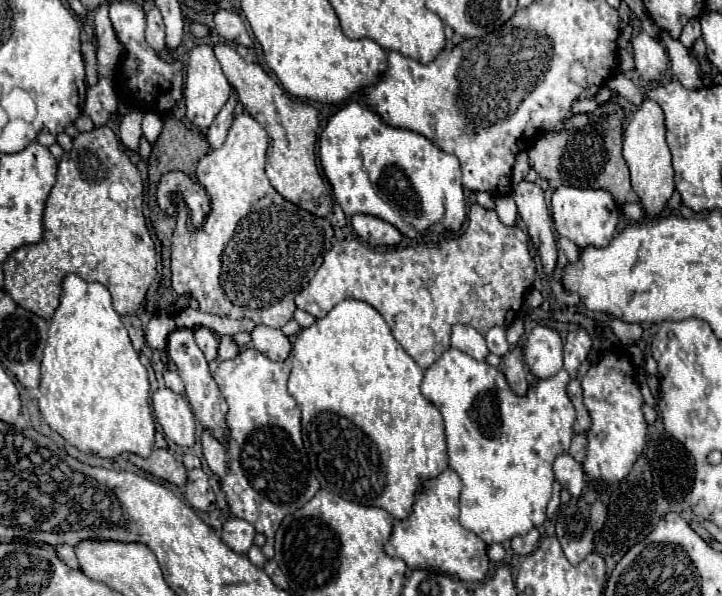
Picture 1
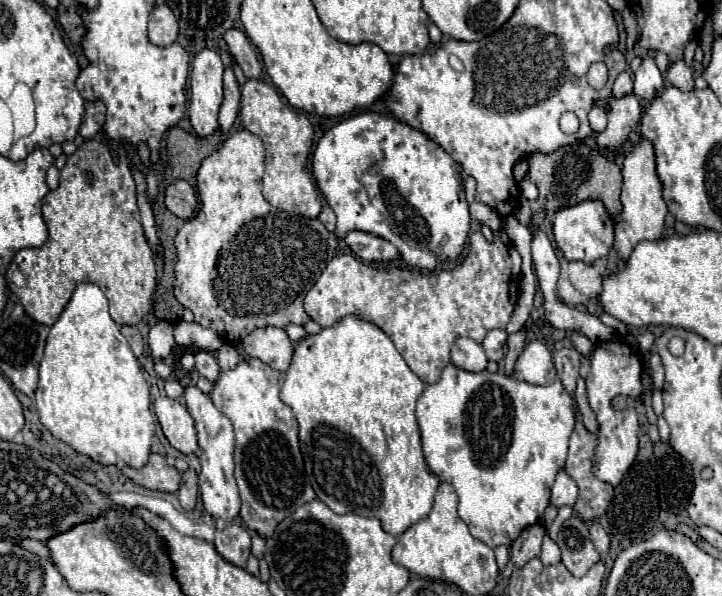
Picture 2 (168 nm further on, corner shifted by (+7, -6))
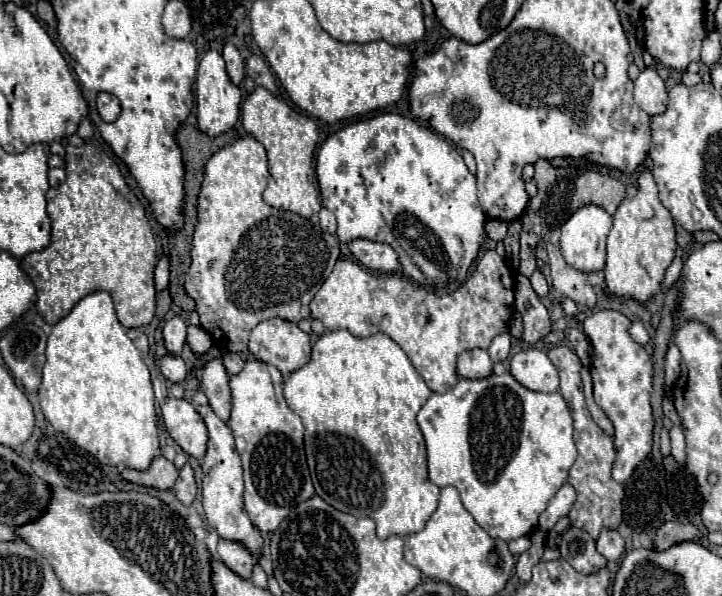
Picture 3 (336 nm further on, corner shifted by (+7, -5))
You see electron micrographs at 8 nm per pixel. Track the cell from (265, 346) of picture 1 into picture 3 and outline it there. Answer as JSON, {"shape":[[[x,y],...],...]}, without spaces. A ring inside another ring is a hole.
{"shape":[[[268,319],[254,327],[248,343],[250,353],[274,365],[284,377],[304,367],[312,353],[310,335],[286,319]]]}

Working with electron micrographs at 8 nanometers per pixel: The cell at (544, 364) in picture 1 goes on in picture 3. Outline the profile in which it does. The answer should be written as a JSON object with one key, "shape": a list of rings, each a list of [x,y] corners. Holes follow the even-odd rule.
{"shape":[[[526,349],[516,353],[510,361],[510,373],[530,391],[558,391],[558,371],[548,355],[540,349]]]}

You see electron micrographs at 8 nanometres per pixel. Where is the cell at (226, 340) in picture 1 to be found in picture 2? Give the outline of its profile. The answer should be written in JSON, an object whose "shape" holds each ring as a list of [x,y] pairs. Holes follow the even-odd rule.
{"shape":[[[224,344],[224,346],[216,352],[216,360],[218,360],[218,366],[220,366],[222,370],[230,370],[230,368],[234,368],[234,366],[238,364],[240,354],[234,350],[232,344]]]}

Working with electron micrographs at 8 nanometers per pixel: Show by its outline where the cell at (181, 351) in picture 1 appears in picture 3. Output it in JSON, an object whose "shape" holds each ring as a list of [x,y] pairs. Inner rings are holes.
{"shape":[[[208,405],[198,407],[198,413],[206,421],[208,435],[210,435],[208,451],[206,451],[206,457],[202,461],[202,471],[204,471],[204,477],[202,477],[202,505],[204,505],[204,511],[206,511],[206,519],[218,531],[218,535],[222,539],[242,543],[256,557],[264,547],[264,539],[262,539],[260,531],[252,525],[252,521],[248,519],[248,513],[244,509],[244,501],[242,501],[242,491],[244,491],[242,463],[240,463],[240,455],[234,449],[232,431],[224,421],[220,421],[214,415],[214,411]]]}

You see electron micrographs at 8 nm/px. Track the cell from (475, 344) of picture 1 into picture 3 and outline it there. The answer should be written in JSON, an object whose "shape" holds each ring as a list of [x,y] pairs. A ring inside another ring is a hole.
{"shape":[[[470,349],[458,357],[458,375],[466,379],[484,379],[484,375],[492,375],[492,365],[486,351]]]}

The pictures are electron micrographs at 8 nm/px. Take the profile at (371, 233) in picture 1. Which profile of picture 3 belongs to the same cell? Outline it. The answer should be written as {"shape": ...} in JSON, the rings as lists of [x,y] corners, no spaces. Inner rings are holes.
{"shape":[[[354,239],[350,245],[352,255],[374,271],[396,271],[398,269],[398,255],[390,245],[368,241],[368,239]]]}

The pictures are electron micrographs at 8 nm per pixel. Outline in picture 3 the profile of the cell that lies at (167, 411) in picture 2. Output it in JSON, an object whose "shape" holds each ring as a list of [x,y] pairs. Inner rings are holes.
{"shape":[[[168,397],[162,403],[162,417],[170,437],[192,457],[202,459],[206,455],[208,431],[194,405],[186,399]]]}

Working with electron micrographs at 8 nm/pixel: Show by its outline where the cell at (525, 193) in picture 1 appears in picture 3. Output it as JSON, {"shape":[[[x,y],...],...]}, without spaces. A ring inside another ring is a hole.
{"shape":[[[636,321],[636,323],[630,327],[630,335],[632,335],[640,345],[648,345],[648,343],[650,343],[650,333],[648,333],[648,329],[646,329],[640,321]]]}

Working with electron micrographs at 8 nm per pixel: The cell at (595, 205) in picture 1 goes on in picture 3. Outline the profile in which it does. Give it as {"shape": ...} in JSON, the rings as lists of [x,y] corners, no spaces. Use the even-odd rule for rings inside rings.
{"shape":[[[586,205],[580,207],[564,225],[560,235],[560,251],[570,267],[576,267],[582,273],[590,271],[602,271],[606,261],[606,237],[612,227],[612,215],[608,215],[598,205]]]}

